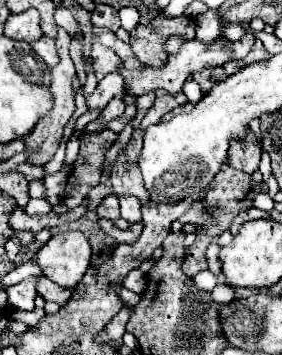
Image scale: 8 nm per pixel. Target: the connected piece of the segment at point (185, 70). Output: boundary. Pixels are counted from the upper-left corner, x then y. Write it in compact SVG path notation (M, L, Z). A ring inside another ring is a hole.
M220 38L210 46L206 48L202 42L198 40L190 40L186 42L184 46L180 46L180 50L176 54L172 54L168 58L168 62L162 66L162 68L140 68L140 70L126 70L126 68L120 68L120 72L124 74L124 92L128 92L130 96L140 96L144 94L144 90L166 90L166 92L180 92L182 90L182 84L186 82L186 78L198 70L204 70L204 68L216 68L216 66L222 66L230 60L230 56L226 54L226 50L222 48L220 44Z

